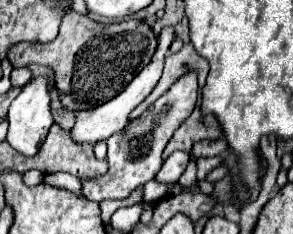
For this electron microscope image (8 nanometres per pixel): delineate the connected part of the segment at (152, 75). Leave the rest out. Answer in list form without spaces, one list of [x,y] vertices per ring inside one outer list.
[[[164,26],[162,32],[158,34],[158,46],[156,46],[156,52],[152,56],[152,60],[138,72],[138,76],[124,88],[124,92],[120,92],[116,98],[108,100],[106,104],[102,106],[96,106],[92,110],[84,110],[84,112],[78,112],[76,116],[76,124],[72,128],[72,138],[80,144],[88,142],[88,144],[96,144],[98,140],[108,140],[112,134],[120,132],[126,124],[128,124],[128,114],[140,104],[146,100],[146,96],[156,88],[160,76],[162,76],[162,68],[164,68],[164,58],[168,54],[168,48],[174,40],[174,28],[172,26]]]

